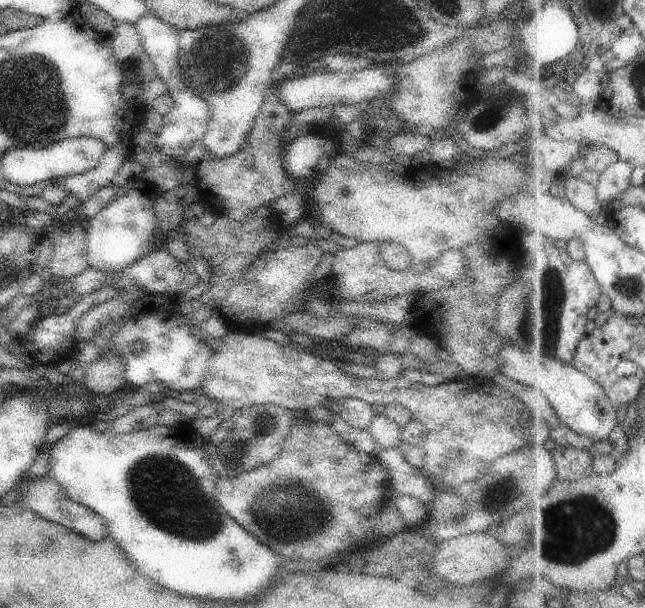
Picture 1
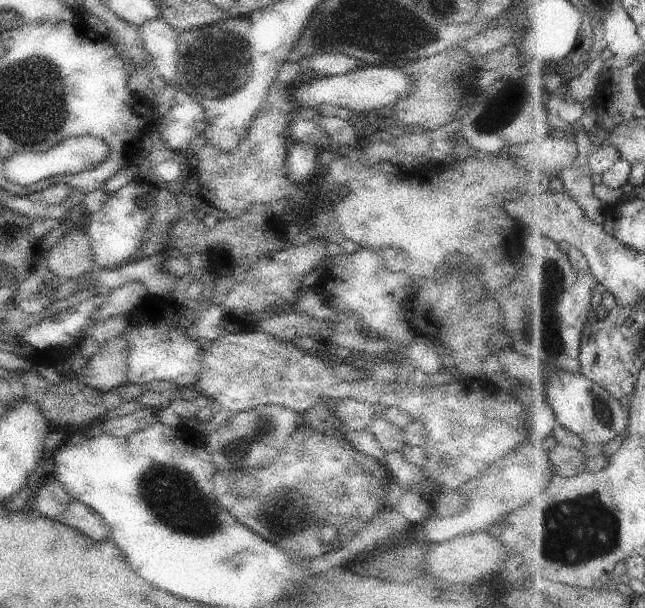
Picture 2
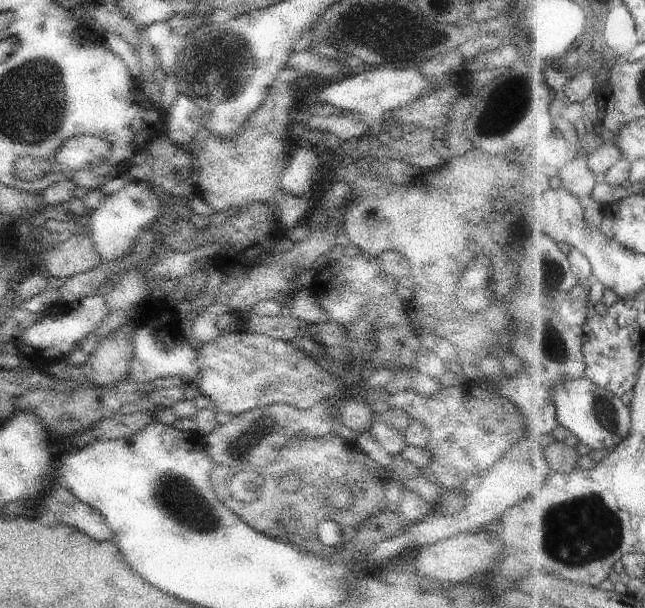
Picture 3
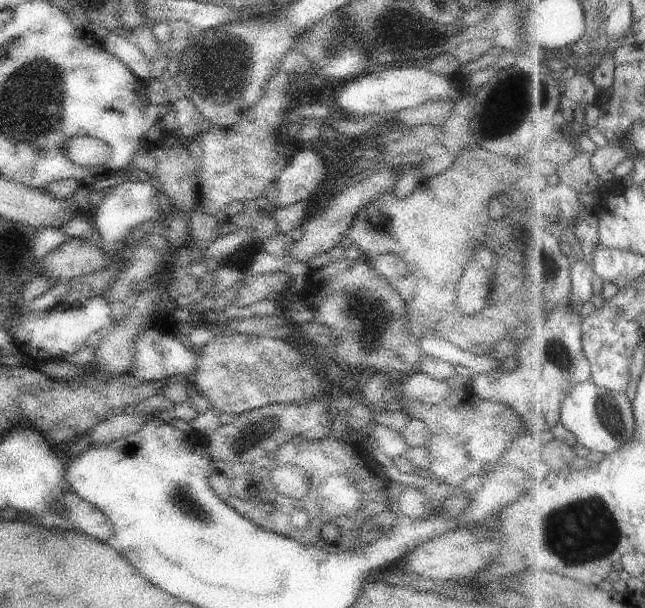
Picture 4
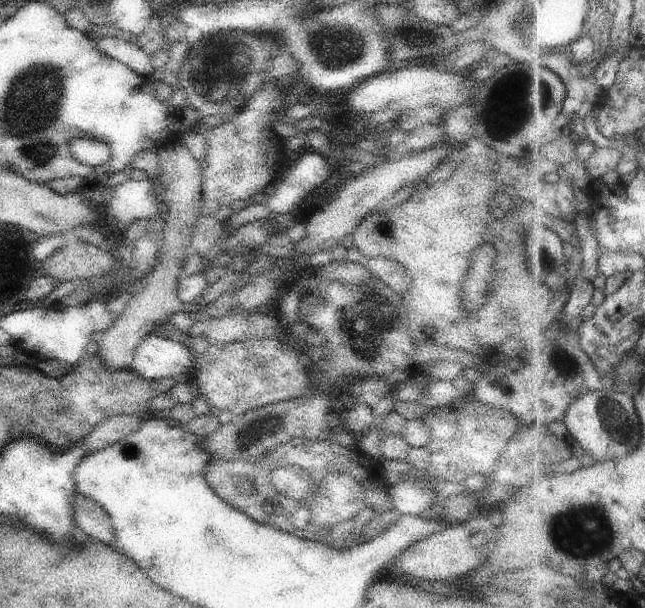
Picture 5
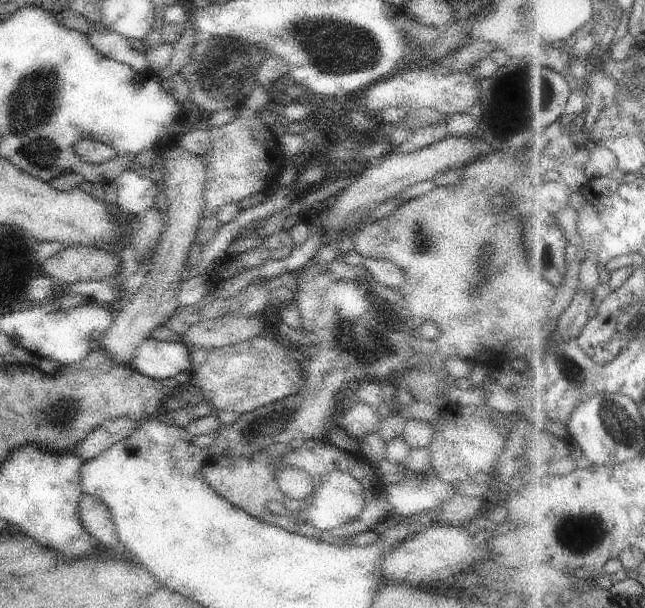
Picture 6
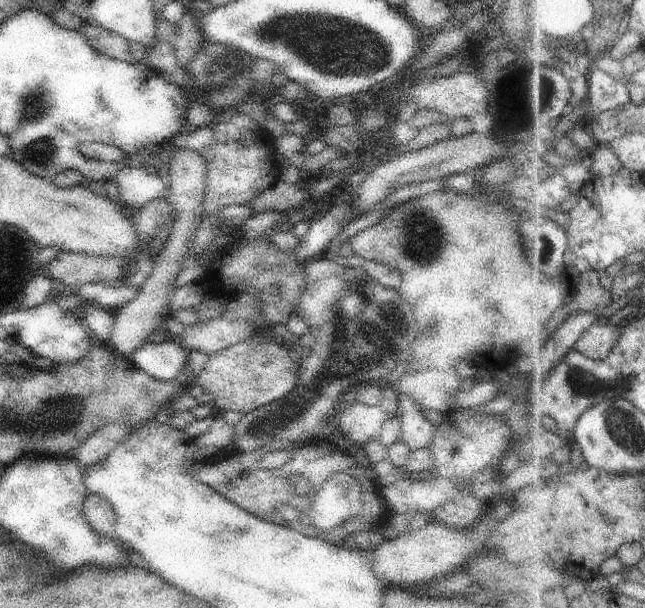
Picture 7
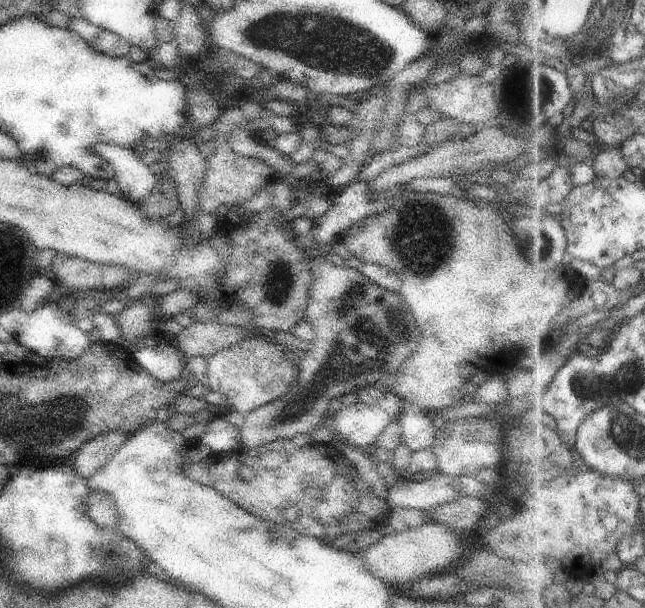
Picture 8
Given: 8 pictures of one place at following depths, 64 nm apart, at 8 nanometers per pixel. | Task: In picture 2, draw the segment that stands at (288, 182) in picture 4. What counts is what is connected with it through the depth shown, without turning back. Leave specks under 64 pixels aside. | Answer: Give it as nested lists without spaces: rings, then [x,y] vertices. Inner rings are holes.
[[[299,141],[293,144],[286,157],[286,178],[291,184],[302,188],[303,180],[307,180],[317,166],[317,154],[315,146]]]

